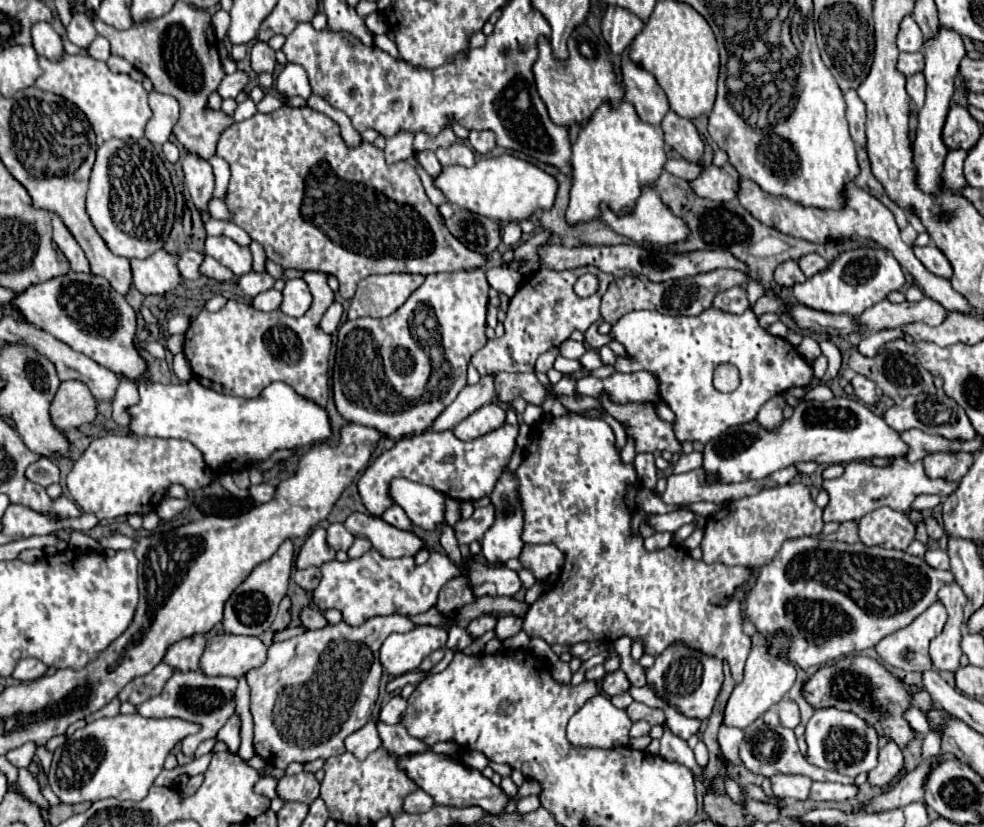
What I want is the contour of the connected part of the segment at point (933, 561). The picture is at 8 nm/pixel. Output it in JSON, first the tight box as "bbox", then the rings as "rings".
{"bbox":[924,548,950,570],"rings":[[[932,548],[924,554],[924,560],[932,566],[932,568],[940,568],[940,570],[950,570],[950,560],[946,550],[942,548]]]}

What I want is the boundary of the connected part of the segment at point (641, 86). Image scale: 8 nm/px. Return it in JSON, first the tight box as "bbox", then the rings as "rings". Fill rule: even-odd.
{"bbox":[620,50,668,124],"rings":[[[624,50],[620,60],[620,74],[622,74],[622,88],[624,98],[636,106],[638,116],[644,122],[660,124],[664,114],[668,112],[668,100],[664,92],[656,86],[656,80],[650,72],[640,68],[630,58],[630,50]]]}

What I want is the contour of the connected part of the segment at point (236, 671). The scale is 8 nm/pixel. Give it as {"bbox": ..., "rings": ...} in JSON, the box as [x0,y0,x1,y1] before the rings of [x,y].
{"bbox":[200,634,266,678],"rings":[[[222,634],[210,636],[200,660],[200,670],[208,676],[242,678],[248,670],[266,662],[266,646],[258,636]]]}

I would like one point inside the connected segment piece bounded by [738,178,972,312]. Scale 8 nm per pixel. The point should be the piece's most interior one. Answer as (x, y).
(864, 215)

